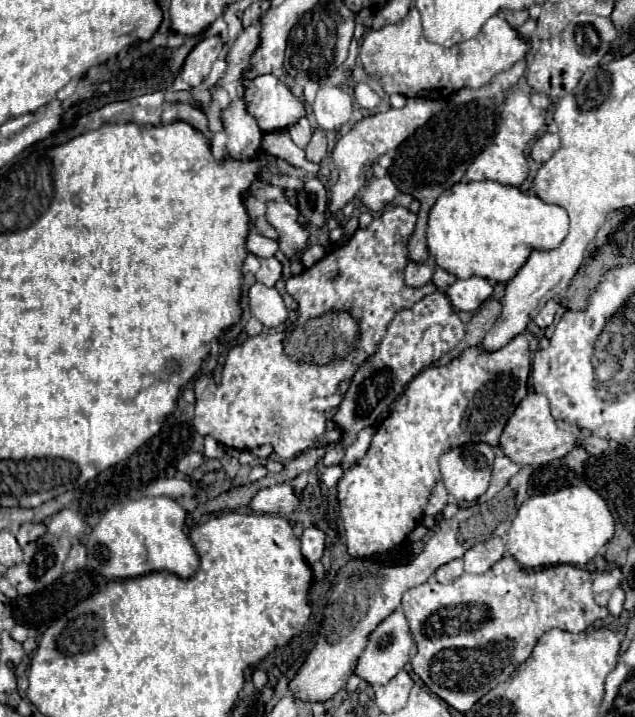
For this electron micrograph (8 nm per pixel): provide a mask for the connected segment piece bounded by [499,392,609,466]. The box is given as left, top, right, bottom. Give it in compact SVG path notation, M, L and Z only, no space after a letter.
M531 392L527 394L519 406L515 408L515 412L511 414L507 426L503 428L503 434L499 438L499 448L501 452L513 460L519 466L539 466L539 464L547 464L555 458L563 458L565 454L569 454L573 450L573 446L583 446L585 450L589 450L591 456L601 456L603 452L609 450L609 442L605 438L599 436L589 436L589 438L575 438L571 434L567 434L565 430L557 428L557 424L553 422L551 414L549 414L549 402L543 394Z

